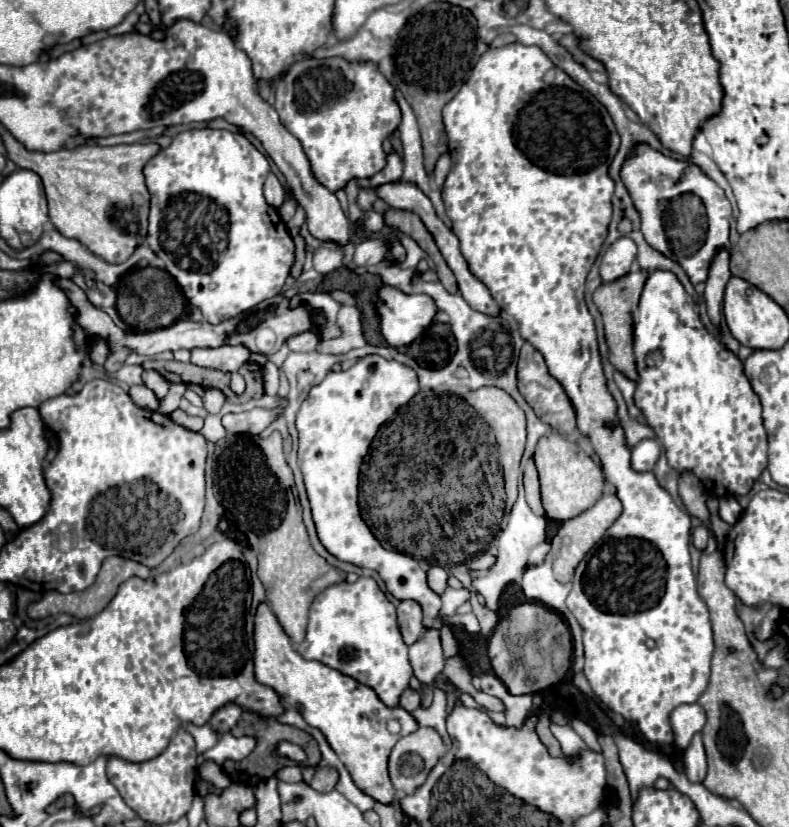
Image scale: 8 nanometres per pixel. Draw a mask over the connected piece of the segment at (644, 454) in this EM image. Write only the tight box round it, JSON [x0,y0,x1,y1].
[632,439,660,471]

